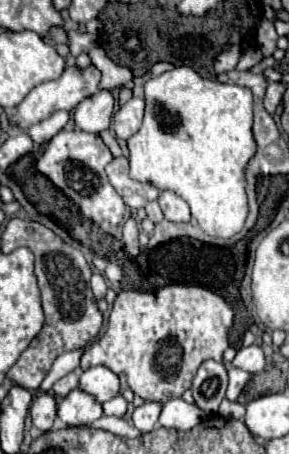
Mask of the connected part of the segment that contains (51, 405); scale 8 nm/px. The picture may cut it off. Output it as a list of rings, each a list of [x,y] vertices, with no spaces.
[[[42,393],[32,403],[32,423],[42,433],[50,431],[52,423],[56,419],[56,401],[50,393]]]

